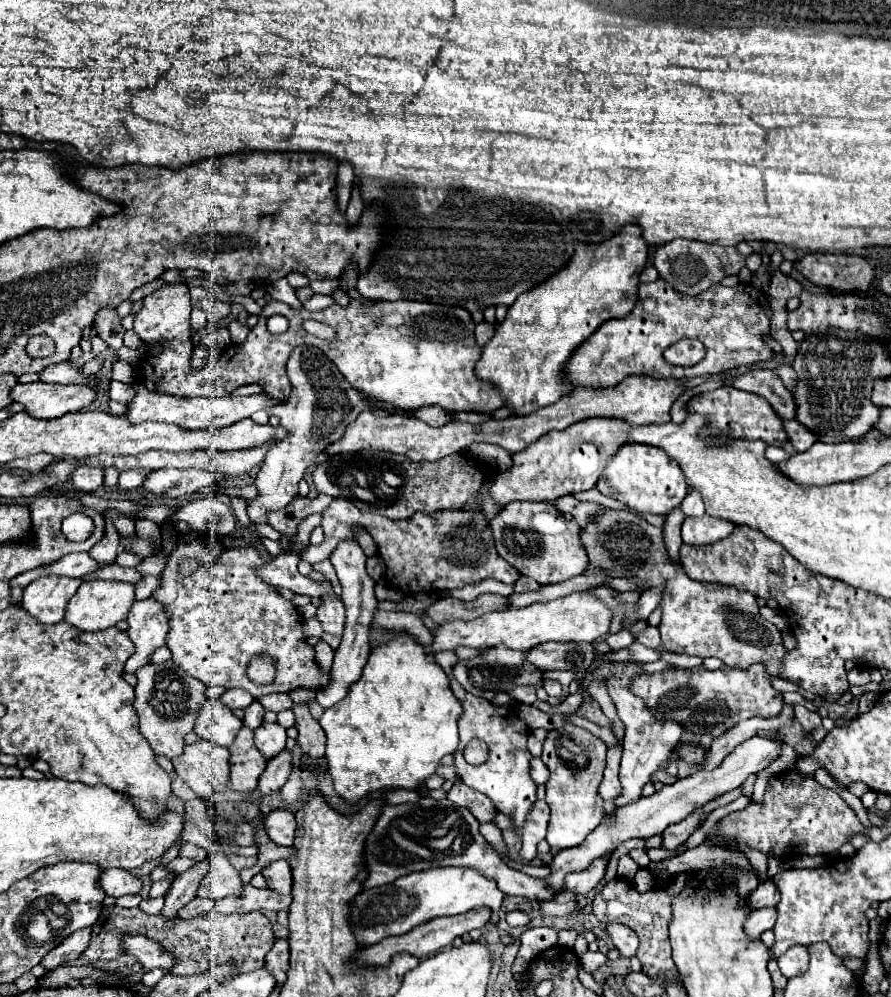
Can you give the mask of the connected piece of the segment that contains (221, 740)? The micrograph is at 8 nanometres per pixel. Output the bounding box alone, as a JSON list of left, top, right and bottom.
[195,698,243,748]

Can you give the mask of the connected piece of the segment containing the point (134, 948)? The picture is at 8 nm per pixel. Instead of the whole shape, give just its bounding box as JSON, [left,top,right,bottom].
[123,936,177,974]

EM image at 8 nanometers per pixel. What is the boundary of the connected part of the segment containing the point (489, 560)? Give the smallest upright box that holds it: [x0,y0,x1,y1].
[301,498,519,594]

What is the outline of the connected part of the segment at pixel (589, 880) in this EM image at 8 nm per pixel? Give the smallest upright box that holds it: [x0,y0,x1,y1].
[565,854,611,896]

